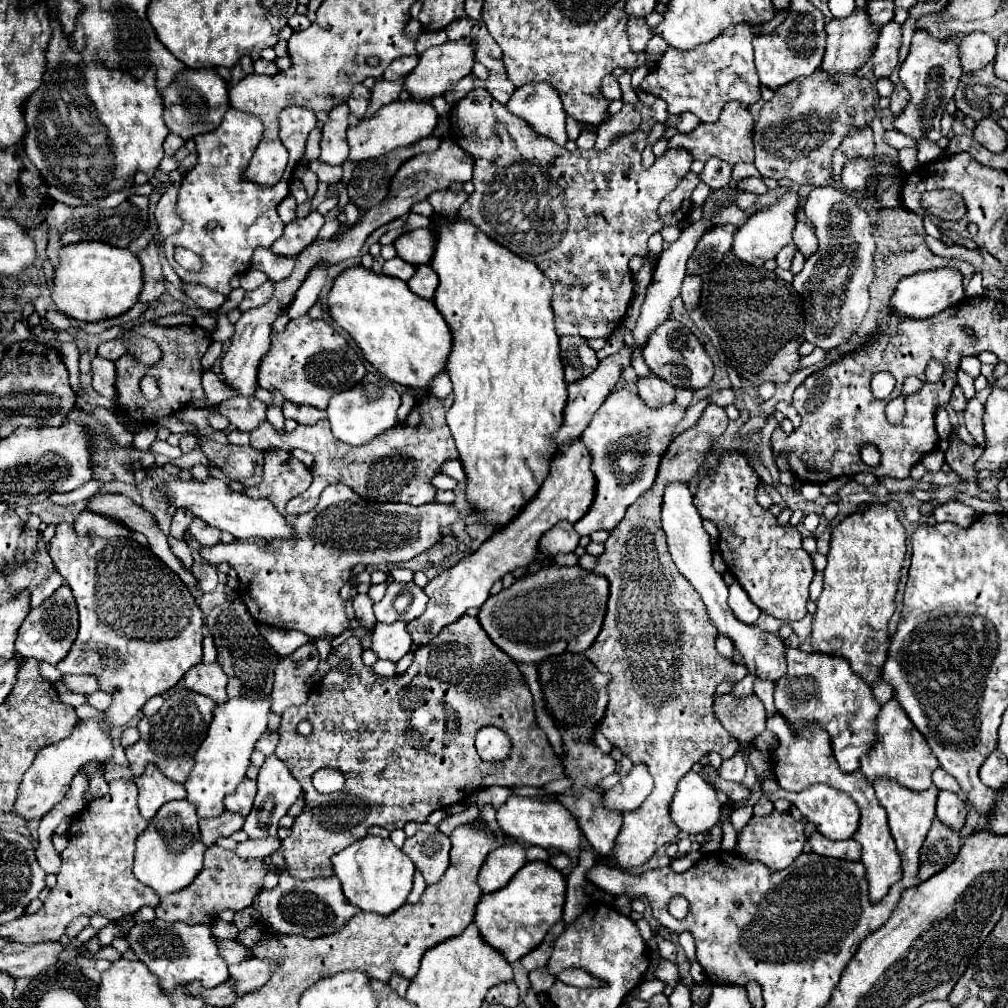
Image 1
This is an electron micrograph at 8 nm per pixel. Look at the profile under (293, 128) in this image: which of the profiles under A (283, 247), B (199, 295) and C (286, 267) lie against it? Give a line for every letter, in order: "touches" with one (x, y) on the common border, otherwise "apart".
A: touches (279, 236)
B: touches (207, 287)
C: touches (254, 251)

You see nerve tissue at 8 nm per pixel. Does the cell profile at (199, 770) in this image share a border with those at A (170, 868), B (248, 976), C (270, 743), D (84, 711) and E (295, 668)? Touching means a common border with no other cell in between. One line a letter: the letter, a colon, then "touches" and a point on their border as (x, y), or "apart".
A: touches (195, 805)
B: apart
C: touches (259, 738)
D: apart
E: touches (272, 701)

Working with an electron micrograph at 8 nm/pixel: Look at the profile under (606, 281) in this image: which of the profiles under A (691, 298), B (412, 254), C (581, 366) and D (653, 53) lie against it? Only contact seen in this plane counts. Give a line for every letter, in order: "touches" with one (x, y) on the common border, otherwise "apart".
A: apart
B: apart
C: touches (573, 335)
D: apart

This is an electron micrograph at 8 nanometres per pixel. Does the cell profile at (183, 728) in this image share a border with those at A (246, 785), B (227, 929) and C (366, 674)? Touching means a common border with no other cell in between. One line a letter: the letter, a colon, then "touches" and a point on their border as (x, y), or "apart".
A: apart
B: apart
C: apart

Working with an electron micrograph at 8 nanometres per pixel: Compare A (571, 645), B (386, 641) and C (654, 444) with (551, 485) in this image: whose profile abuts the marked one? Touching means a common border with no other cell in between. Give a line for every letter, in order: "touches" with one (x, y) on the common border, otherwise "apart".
A: touches (484, 601)
B: touches (409, 634)
C: touches (593, 477)

